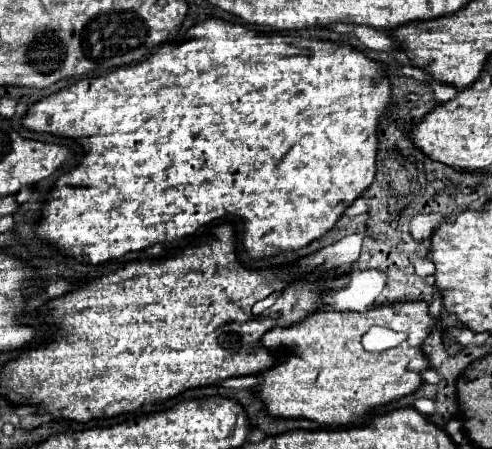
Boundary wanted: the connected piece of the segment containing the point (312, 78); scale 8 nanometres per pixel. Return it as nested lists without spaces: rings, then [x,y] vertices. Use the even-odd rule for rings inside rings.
[[[209,18],[201,24],[195,24],[193,28],[189,28],[189,32],[183,36],[183,38],[175,38],[171,42],[167,42],[165,46],[161,46],[159,52],[155,52],[151,58],[147,58],[145,62],[139,62],[131,68],[119,68],[111,74],[105,74],[105,76],[99,76],[99,78],[87,78],[87,80],[79,80],[77,84],[73,86],[67,86],[67,88],[61,88],[59,92],[39,100],[37,104],[33,104],[27,112],[27,116],[23,118],[23,126],[29,128],[29,130],[37,130],[37,132],[51,132],[51,134],[59,134],[59,136],[67,136],[67,138],[77,138],[79,144],[85,148],[87,156],[83,158],[83,162],[79,164],[79,168],[71,170],[69,174],[61,176],[55,184],[55,190],[47,196],[47,204],[43,208],[43,220],[41,220],[41,226],[37,230],[37,234],[41,238],[45,238],[47,242],[55,244],[57,248],[61,248],[65,254],[69,256],[75,256],[79,262],[89,262],[89,264],[99,264],[99,262],[107,262],[107,260],[117,260],[121,256],[125,256],[127,252],[135,252],[135,250],[143,250],[147,246],[153,246],[153,244],[165,244],[165,242],[175,242],[175,240],[181,240],[189,234],[193,234],[199,226],[206,226],[210,223],[217,223],[230,221],[227,218],[231,218],[231,223],[235,227],[239,227],[238,238],[247,248],[247,252],[251,254],[251,258],[259,260],[263,256],[273,256],[275,252],[285,252],[285,250],[299,250],[303,246],[307,246],[311,240],[315,238],[321,238],[325,232],[329,232],[337,220],[343,216],[343,212],[353,204],[353,200],[357,200],[369,186],[371,182],[375,180],[375,170],[377,170],[377,146],[379,146],[379,126],[381,126],[381,118],[385,114],[389,114],[393,108],[393,96],[391,96],[391,82],[389,82],[389,76],[387,76],[387,68],[383,62],[375,62],[375,60],[369,60],[363,52],[355,50],[353,46],[349,44],[335,44],[335,42],[329,42],[329,40],[303,40],[303,38],[293,38],[293,36],[283,36],[283,34],[275,34],[275,32],[257,32],[257,30],[251,30],[251,28],[245,28],[241,24],[235,24],[235,22],[227,22],[227,20],[221,20],[221,18]]]

